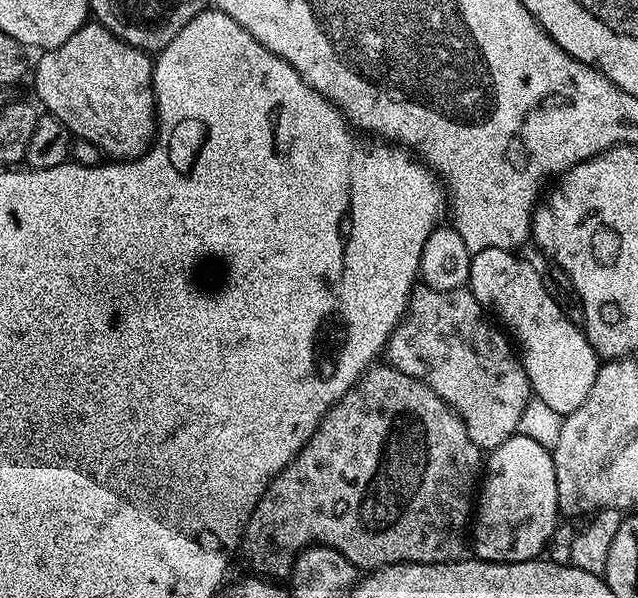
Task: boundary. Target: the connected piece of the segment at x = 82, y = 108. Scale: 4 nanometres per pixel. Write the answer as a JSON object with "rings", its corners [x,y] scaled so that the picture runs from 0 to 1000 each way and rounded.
{"rings":[[[136,40],[125,45],[113,60],[107,60],[107,67],[100,67],[100,74],[94,74],[85,84],[75,84],[58,92],[60,112],[52,112],[50,130],[53,124],[53,151],[60,156],[58,169],[66,169],[64,182],[71,189],[80,191],[88,201],[94,201],[110,216],[111,226],[118,232],[130,231],[152,244],[161,259],[171,261],[179,268],[202,268],[207,264],[219,264],[230,251],[235,249],[241,226],[245,222],[245,172],[241,169],[241,104],[237,92],[226,84],[215,84],[207,74],[201,74],[194,65],[185,62],[176,50],[166,48],[158,40]]]}

